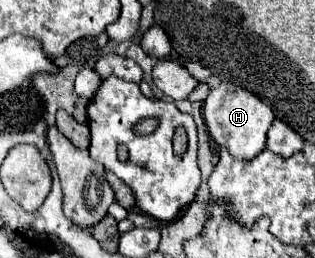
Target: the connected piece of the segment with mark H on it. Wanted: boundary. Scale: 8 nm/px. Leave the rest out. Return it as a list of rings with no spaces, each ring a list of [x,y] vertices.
[[[219,83],[209,89],[209,95],[203,103],[203,119],[209,137],[217,147],[225,147],[237,159],[251,159],[265,149],[267,129],[271,127],[275,115],[271,107],[257,99],[253,93],[233,83]]]

